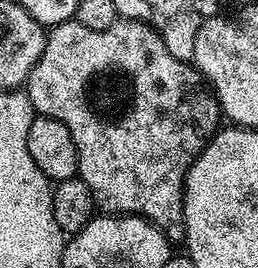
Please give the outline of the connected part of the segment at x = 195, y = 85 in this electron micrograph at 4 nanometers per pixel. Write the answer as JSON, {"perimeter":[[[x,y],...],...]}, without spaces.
{"perimeter":[[[118,19],[110,27],[105,29],[91,29],[84,27],[76,20],[64,21],[60,25],[53,25],[47,30],[44,39],[44,50],[38,59],[38,63],[32,68],[32,74],[26,82],[26,92],[32,101],[33,110],[41,117],[53,117],[58,123],[66,123],[66,131],[74,139],[74,147],[78,151],[78,176],[84,180],[86,187],[96,200],[97,210],[104,215],[135,215],[151,221],[152,224],[163,231],[169,242],[185,236],[184,232],[184,180],[188,177],[190,167],[208,145],[208,140],[213,137],[222,125],[222,110],[215,92],[204,79],[203,73],[196,68],[195,64],[187,61],[179,61],[172,55],[166,43],[160,38],[159,33],[151,25],[142,21],[131,19]]]}

